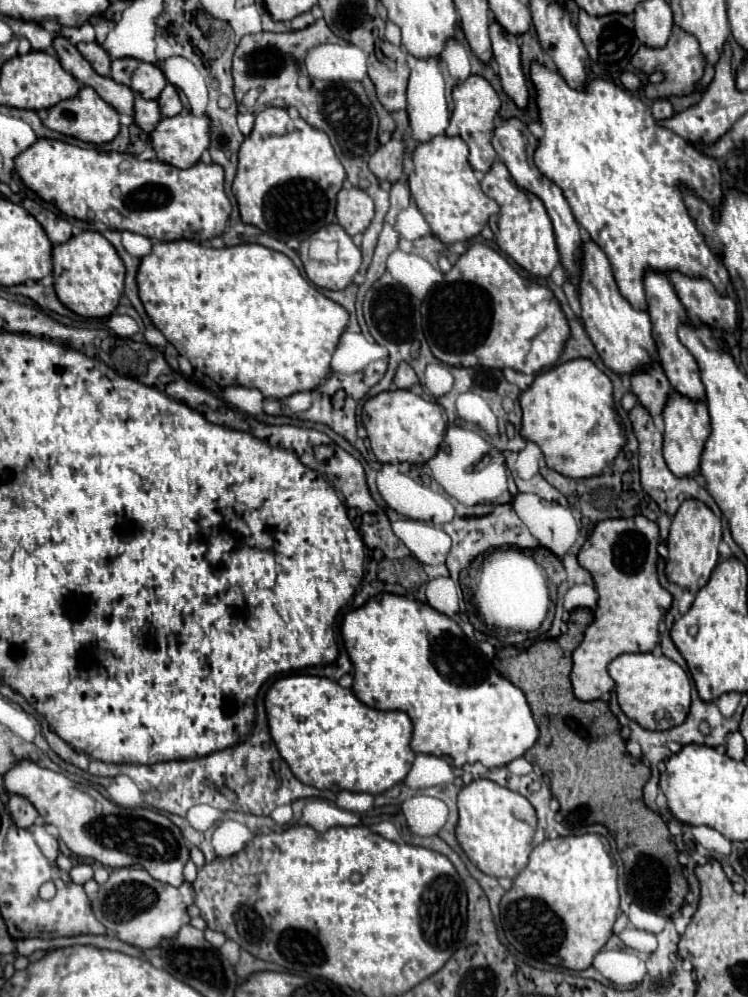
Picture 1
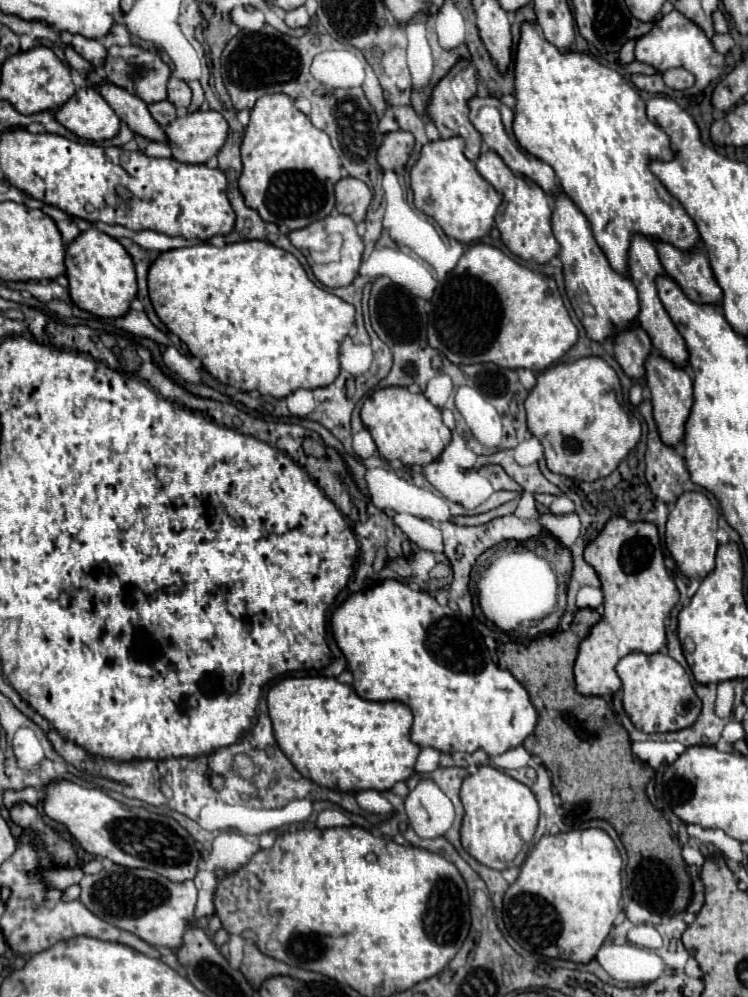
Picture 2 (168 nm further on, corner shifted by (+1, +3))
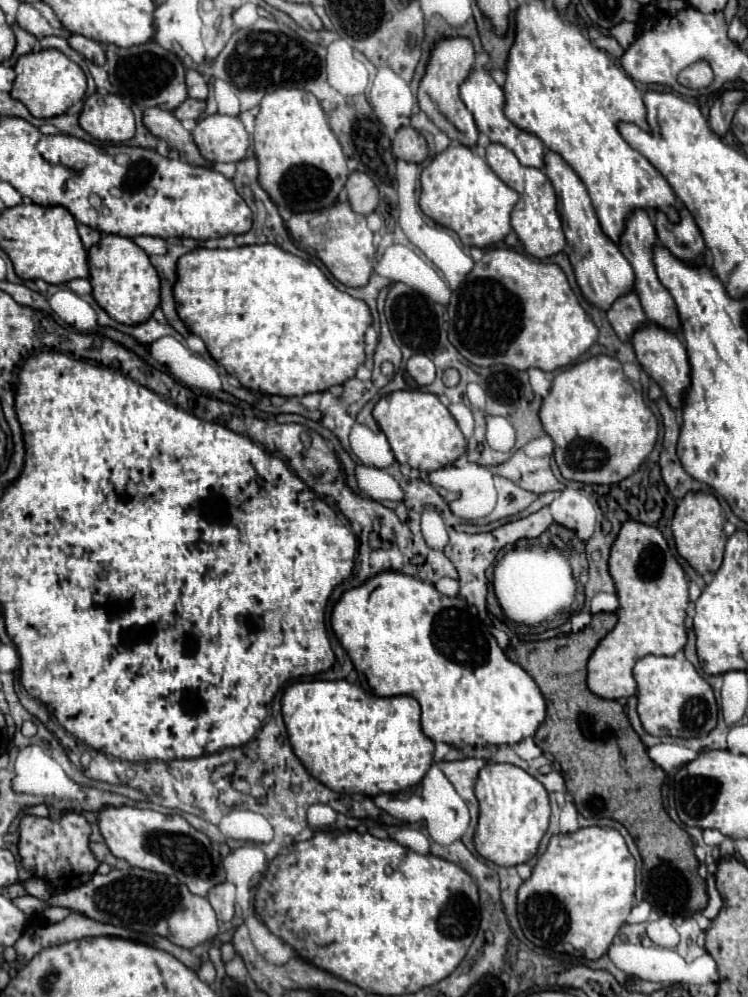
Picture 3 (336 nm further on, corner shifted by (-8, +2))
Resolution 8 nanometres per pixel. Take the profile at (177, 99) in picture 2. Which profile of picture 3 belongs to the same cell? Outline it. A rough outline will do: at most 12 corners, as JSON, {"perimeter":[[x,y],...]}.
{"perimeter":[[189,69],[185,83],[191,99],[207,99],[207,81]]}

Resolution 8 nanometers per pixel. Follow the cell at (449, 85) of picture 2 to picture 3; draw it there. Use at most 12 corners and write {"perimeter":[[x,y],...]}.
{"perimeter":[[469,39],[437,43],[417,97],[451,141],[477,147],[459,87],[471,75]]}

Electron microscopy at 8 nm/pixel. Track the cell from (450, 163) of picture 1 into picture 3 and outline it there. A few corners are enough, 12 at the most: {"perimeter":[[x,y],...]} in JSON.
{"perimeter":[[465,145],[421,173],[421,211],[467,247],[509,231],[519,193]]}

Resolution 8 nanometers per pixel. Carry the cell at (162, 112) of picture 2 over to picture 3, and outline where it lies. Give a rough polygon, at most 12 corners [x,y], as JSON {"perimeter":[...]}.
{"perimeter":[[185,99],[173,115],[195,121],[205,109],[205,101]]}

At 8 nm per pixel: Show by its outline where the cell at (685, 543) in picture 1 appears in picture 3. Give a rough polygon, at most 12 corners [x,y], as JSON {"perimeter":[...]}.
{"perimeter":[[687,493],[671,531],[701,575],[721,567],[727,537],[715,495]]}

